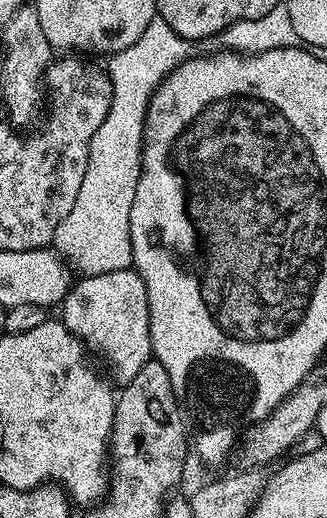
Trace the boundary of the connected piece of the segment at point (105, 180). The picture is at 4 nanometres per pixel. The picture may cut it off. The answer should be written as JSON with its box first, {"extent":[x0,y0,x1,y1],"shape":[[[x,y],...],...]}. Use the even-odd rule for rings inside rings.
{"extent":[51,17,190,276],"shape":[[[154,17],[143,29],[135,45],[117,51],[108,60],[107,74],[111,85],[111,105],[103,125],[91,137],[83,183],[75,196],[71,213],[59,221],[51,244],[78,276],[128,271],[133,266],[131,249],[131,205],[141,172],[141,140],[145,137],[145,114],[149,99],[161,80],[180,63],[190,58],[190,40],[179,37],[167,21]]]}

